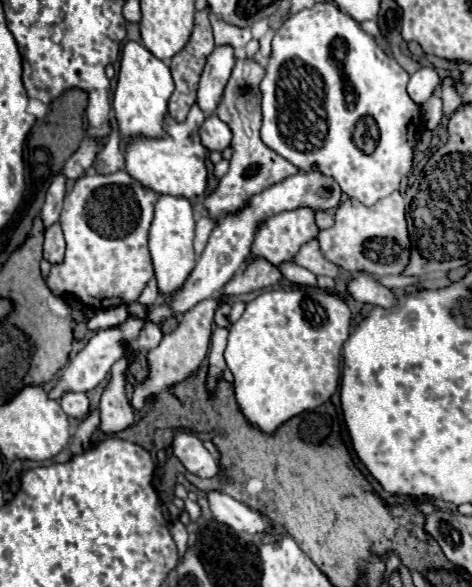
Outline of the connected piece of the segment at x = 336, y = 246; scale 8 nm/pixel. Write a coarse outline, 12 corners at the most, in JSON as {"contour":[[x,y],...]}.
{"contour":[[400,191],[346,199],[318,233],[350,273],[398,275],[410,241]]}

